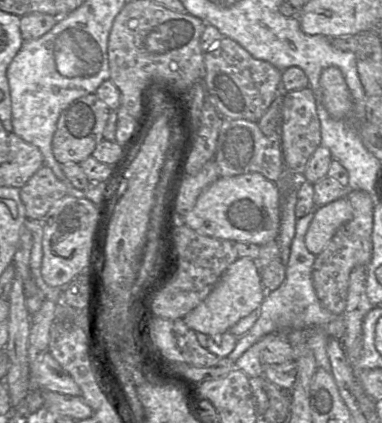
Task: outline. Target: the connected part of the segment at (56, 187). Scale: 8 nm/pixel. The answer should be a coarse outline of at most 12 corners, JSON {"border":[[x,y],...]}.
{"border":[[43,165],[20,191],[27,219],[43,220],[67,186]]}

